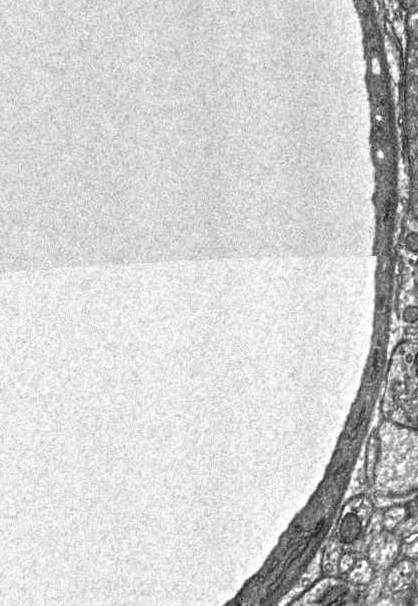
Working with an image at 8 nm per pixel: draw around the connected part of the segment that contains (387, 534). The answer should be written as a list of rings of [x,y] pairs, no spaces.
[[[382,530],[369,546],[367,558],[374,573],[387,573],[399,560],[402,542],[393,532]]]

